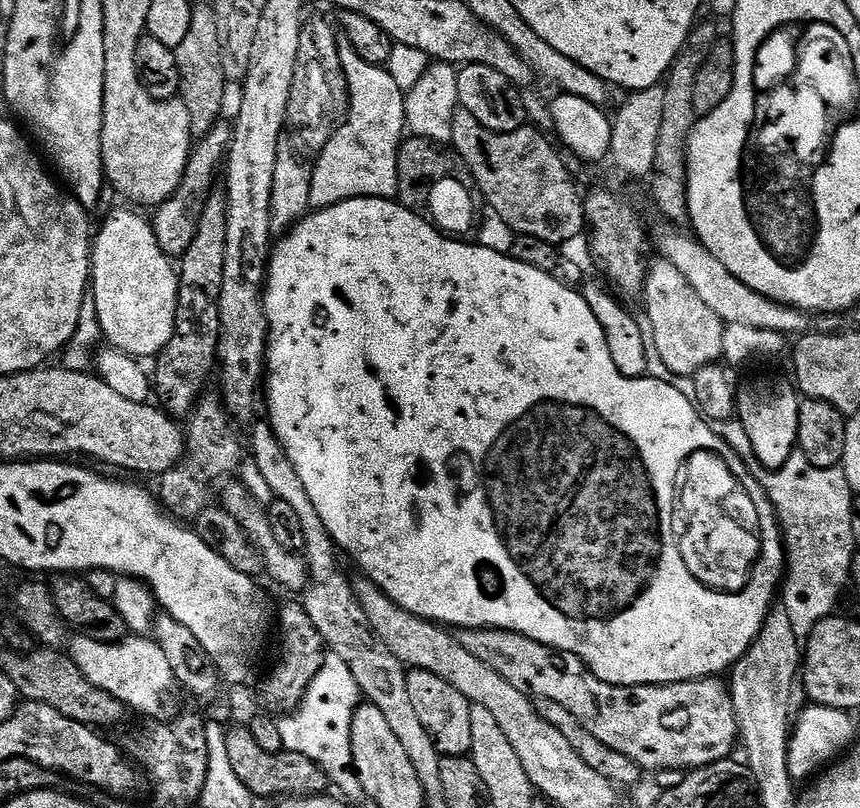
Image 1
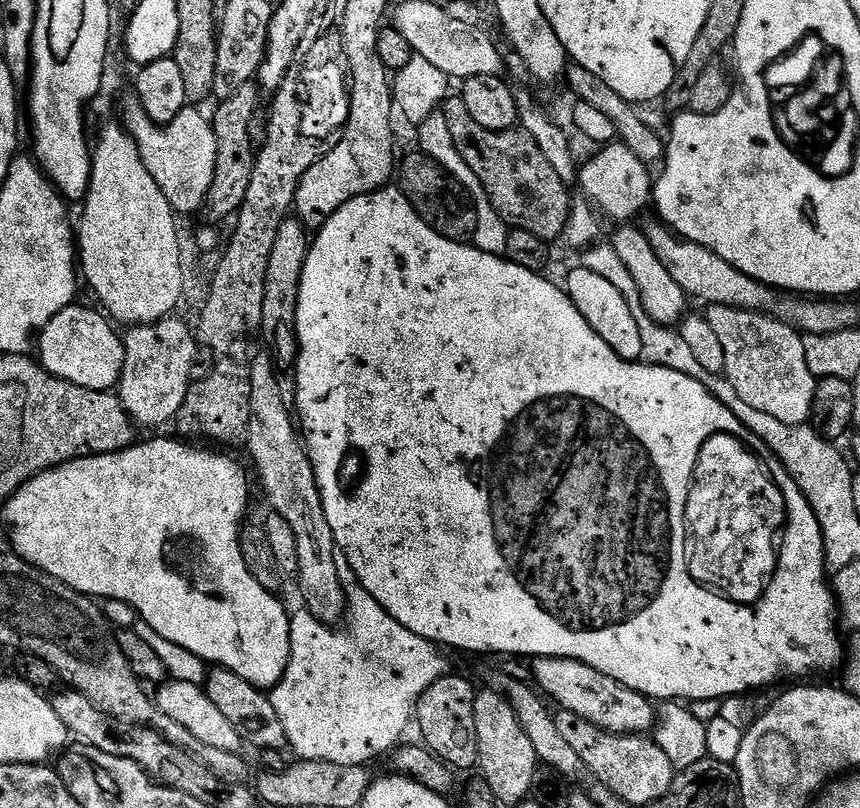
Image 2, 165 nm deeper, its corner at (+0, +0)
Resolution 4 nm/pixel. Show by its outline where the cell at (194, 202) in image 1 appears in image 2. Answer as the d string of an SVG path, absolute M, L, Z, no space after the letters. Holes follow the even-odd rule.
M255 83L247 84L234 90L230 98L219 101L215 105L216 113L211 113L214 138L218 142L218 158L214 166L214 182L202 209L205 225L220 226L227 216L235 217L246 198L246 190L250 190L250 178L254 174L257 154L254 144L252 148L252 123L260 108L260 96L262 97L261 89Z

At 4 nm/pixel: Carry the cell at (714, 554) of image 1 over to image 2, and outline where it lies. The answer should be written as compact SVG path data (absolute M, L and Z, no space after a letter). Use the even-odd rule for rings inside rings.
M718 434L717 436L711 436L707 442L702 446L702 450L698 454L698 462L694 466L694 474L692 475L692 485L690 486L690 490L688 491L688 501L686 502L686 514L684 515L684 524L687 526L686 530L686 562L688 563L688 569L690 570L690 574L696 580L697 584L704 585L705 588L710 588L714 592L720 593L721 597L730 599L734 601L736 604L755 604L757 600L760 599L762 593L764 593L764 587L767 586L768 581L772 579L772 575L774 574L774 570L776 569L776 557L778 555L778 537L781 535L782 529L786 523L784 518L784 495L782 494L782 490L780 489L780 484L777 481L772 481L770 477L768 477L768 472L766 469L760 465L760 460L755 456L754 453L748 449L749 445L737 438L737 436L727 436L726 434Z

